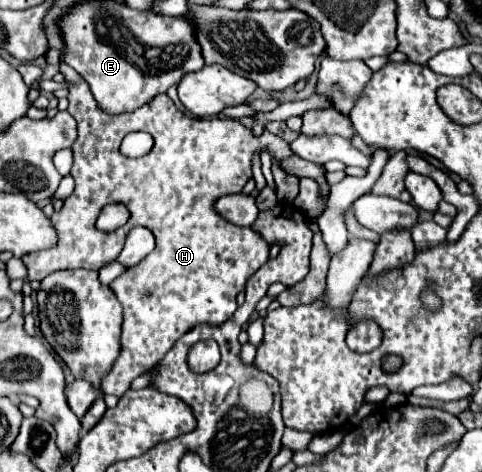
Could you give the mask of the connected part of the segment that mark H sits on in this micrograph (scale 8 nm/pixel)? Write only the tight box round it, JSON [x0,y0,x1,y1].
[21,62,293,396]

